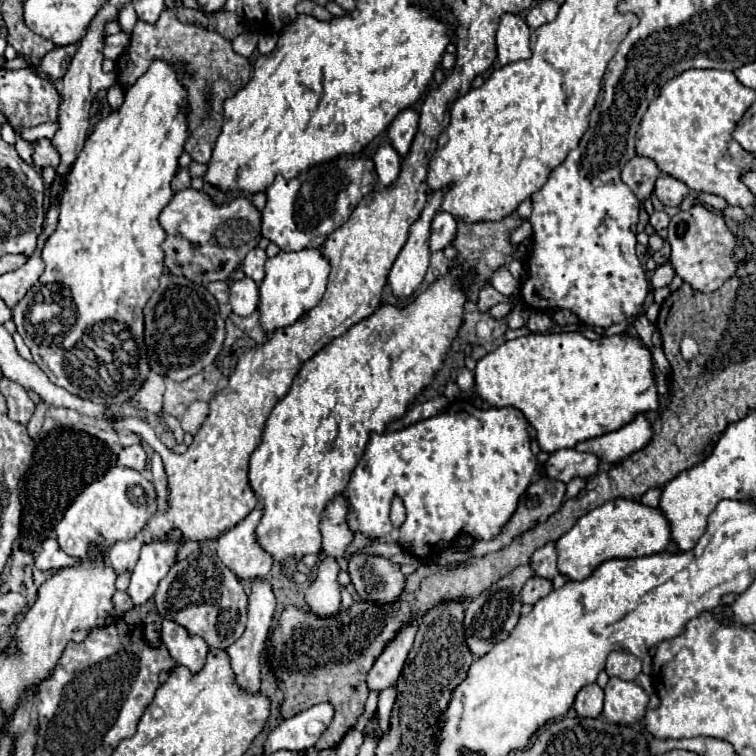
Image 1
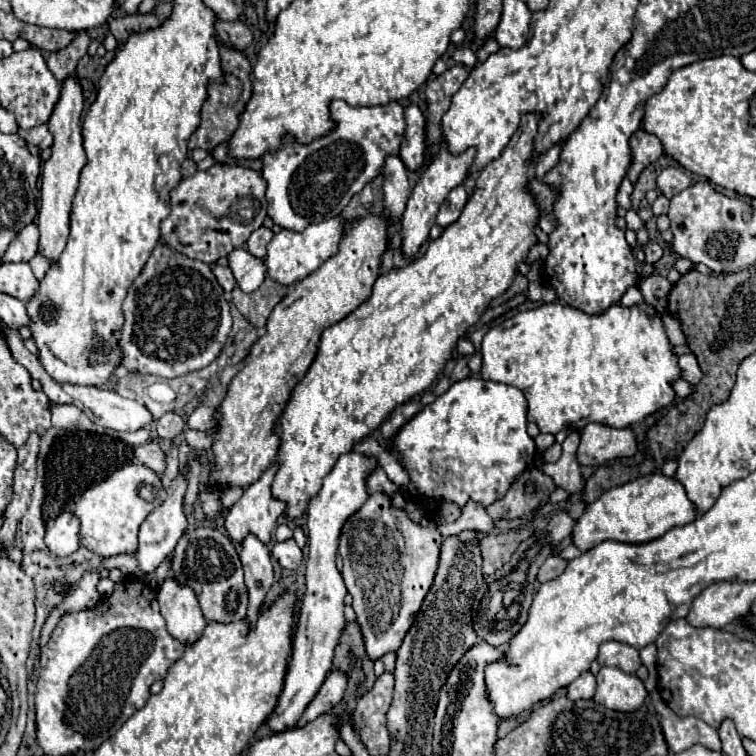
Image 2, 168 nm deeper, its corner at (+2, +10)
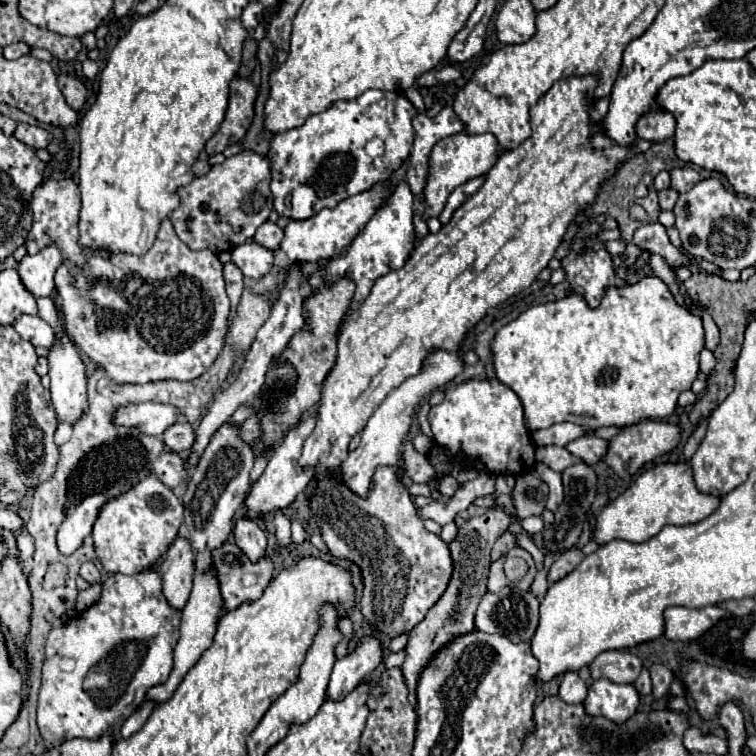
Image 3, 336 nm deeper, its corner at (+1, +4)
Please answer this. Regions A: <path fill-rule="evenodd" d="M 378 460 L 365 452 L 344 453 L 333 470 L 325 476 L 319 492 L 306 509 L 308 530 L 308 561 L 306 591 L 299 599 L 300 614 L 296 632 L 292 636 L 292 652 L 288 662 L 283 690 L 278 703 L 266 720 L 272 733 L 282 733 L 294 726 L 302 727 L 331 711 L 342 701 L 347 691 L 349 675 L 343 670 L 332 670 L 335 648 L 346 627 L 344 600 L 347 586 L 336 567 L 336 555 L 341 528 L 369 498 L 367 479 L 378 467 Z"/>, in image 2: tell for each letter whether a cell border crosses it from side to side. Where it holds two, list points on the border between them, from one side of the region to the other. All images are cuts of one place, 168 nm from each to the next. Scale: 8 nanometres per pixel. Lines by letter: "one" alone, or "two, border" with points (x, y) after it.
A: two, border (331, 669), (304, 709), (296, 725)

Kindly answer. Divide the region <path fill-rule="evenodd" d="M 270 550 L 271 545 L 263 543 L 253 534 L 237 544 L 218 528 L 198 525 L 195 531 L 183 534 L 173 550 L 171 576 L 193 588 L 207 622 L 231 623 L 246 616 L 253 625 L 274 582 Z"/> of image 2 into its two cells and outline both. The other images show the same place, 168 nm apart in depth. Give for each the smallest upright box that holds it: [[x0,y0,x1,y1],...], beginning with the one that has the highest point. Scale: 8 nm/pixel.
[[171,525,249,623],[239,534,274,624]]

